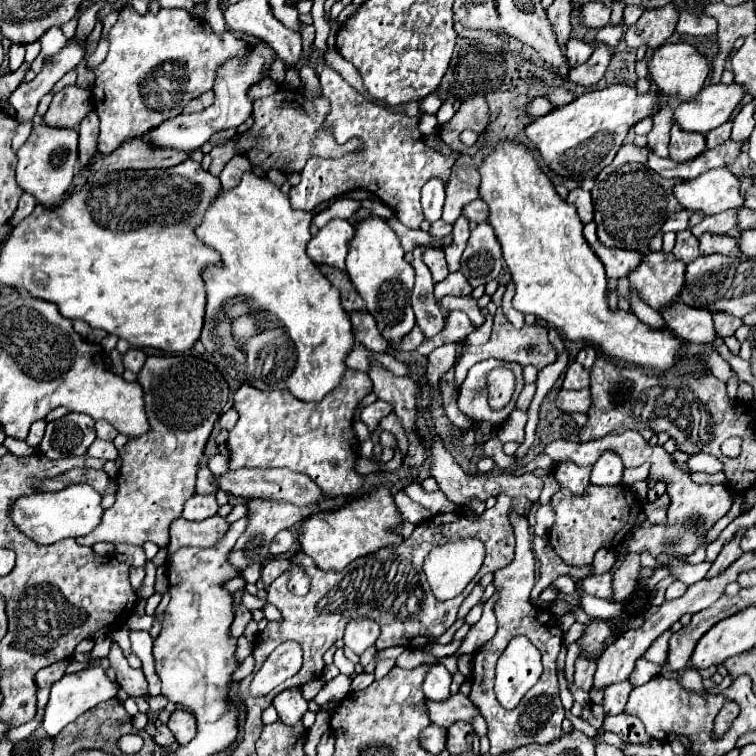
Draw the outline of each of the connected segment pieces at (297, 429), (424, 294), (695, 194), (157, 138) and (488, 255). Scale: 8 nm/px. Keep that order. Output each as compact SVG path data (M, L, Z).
M348 369L342 375L342 381L334 391L330 391L320 403L304 403L296 399L288 389L254 389L248 385L242 385L236 395L234 395L234 409L240 413L238 423L228 435L228 449L230 449L230 469L240 469L240 467L260 467L260 469L270 469L270 467L288 467L296 473L306 473L312 477L312 481L324 491L326 499L340 497L340 495L354 495L360 493L364 475L356 473L356 459L358 459L358 445L360 441L354 435L352 429L352 419L354 419L354 409L366 397L372 393L372 381L366 373Z
M416 249L414 261L412 261L412 267L416 271L416 285L412 289L412 309L422 333L426 337L432 337L442 329L444 313L432 295L434 281L432 281L432 275L428 273L428 267L422 261L422 253L424 249Z
M726 167L710 169L696 179L682 181L672 187L672 193L684 209L700 211L706 217L744 205L744 197L740 197L740 179Z
M256 39L256 43L252 43L252 47L248 51L248 57L234 57L218 67L216 81L214 81L216 97L208 109L192 113L192 115L178 115L172 121L164 121L164 125L152 129L152 133L144 135L144 139L152 141L152 145L160 145L160 147L194 151L194 149L200 149L204 143L208 143L214 133L230 129L230 127L238 127L252 115L252 99L248 97L248 89L270 75L274 57L276 57L276 53L268 47L268 43Z
M480 223L468 239L468 245L462 253L462 275L472 287L486 285L492 279L498 279L502 273L502 253L500 243L492 225Z

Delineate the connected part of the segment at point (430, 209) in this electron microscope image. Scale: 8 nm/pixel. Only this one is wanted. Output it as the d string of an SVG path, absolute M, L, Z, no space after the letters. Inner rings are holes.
M428 181L428 185L424 185L422 189L422 209L426 221L430 223L438 221L442 215L442 207L444 207L444 185L440 185L440 181Z

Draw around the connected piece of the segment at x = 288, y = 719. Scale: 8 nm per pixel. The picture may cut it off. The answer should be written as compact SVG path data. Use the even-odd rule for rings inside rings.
M290 687L280 691L272 705L278 711L278 717L286 723L286 725L294 725L296 721L302 719L302 715L308 711L308 701L302 697L300 687Z

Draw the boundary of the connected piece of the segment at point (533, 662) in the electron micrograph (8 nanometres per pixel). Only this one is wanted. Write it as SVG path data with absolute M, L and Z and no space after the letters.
M516 636L496 663L496 699L504 709L514 709L543 673L541 653L525 636Z

